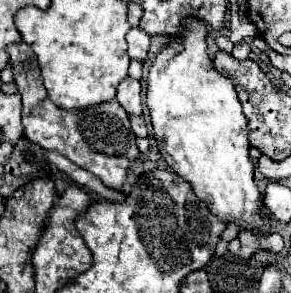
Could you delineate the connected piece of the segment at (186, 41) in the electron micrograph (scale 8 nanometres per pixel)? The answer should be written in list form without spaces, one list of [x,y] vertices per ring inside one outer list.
[[[186,20],[184,28],[184,34],[156,56],[148,74],[146,102],[160,154],[166,164],[192,186],[192,192],[208,206],[208,210],[218,220],[222,220],[224,224],[238,224],[240,230],[250,232],[270,230],[270,214],[262,202],[262,194],[254,184],[254,162],[250,158],[248,126],[246,116],[242,114],[240,100],[234,92],[234,84],[230,82],[230,78],[224,78],[214,70],[212,58],[206,54],[206,26],[196,20]]]

